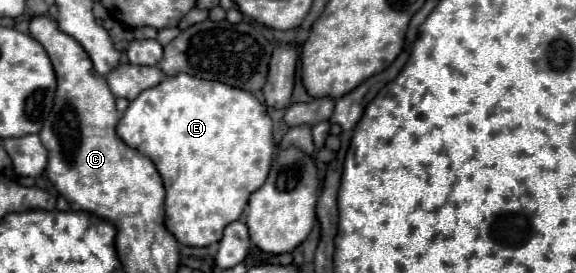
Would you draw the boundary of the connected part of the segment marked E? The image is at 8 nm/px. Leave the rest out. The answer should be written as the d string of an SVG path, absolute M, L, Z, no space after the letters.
M177 73L173 77L167 77L163 79L157 87L151 87L151 89L145 89L137 99L133 99L127 107L127 111L123 113L123 117L119 119L117 123L117 135L131 147L135 147L137 151L141 151L143 155L147 155L157 171L161 173L163 181L165 181L165 191L167 191L167 199L165 199L165 213L167 213L167 227L169 231L175 235L175 239L183 245L191 245L191 247L209 247L217 241L221 241L223 237L223 229L231 223L231 221L237 221L249 201L249 195L261 187L261 183L265 183L267 179L267 173L269 173L269 167L271 167L271 161L273 161L273 121L267 113L267 107L263 103L259 103L259 99L255 99L253 93L245 91L245 89L237 89L237 87L229 87L225 83L219 83L219 81L205 81L205 79L197 79L197 77L191 77L187 73Z

